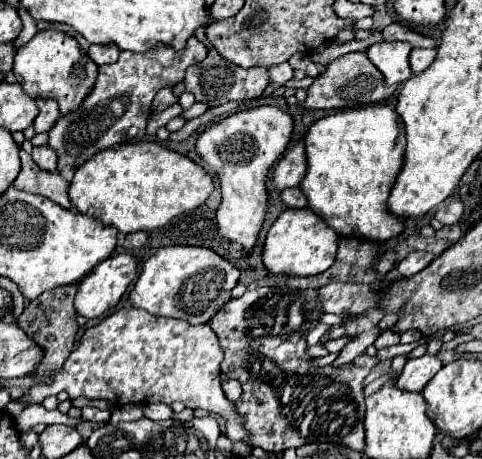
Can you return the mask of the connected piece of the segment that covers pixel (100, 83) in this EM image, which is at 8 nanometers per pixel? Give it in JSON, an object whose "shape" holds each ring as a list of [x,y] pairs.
{"shape":[[[192,36],[192,38],[188,38],[184,50],[174,50],[172,46],[156,46],[154,50],[148,50],[142,54],[124,50],[120,54],[118,62],[100,66],[96,86],[90,92],[90,96],[84,100],[84,104],[74,114],[60,116],[56,126],[50,130],[48,146],[58,152],[58,170],[64,168],[66,164],[72,164],[78,168],[80,164],[84,164],[88,158],[92,158],[100,150],[130,142],[132,138],[142,138],[146,134],[146,118],[150,116],[150,104],[152,104],[152,98],[156,96],[156,92],[164,86],[176,86],[178,82],[182,82],[186,68],[202,62],[206,58],[206,54],[208,54],[208,48],[204,46],[204,42],[200,42],[196,36]]]}

